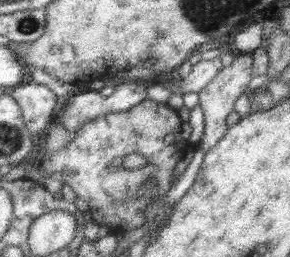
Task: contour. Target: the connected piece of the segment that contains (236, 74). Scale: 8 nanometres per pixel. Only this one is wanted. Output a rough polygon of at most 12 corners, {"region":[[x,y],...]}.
{"region":[[239,54],[201,90],[206,154],[227,136],[227,116],[248,93],[253,56]]}

